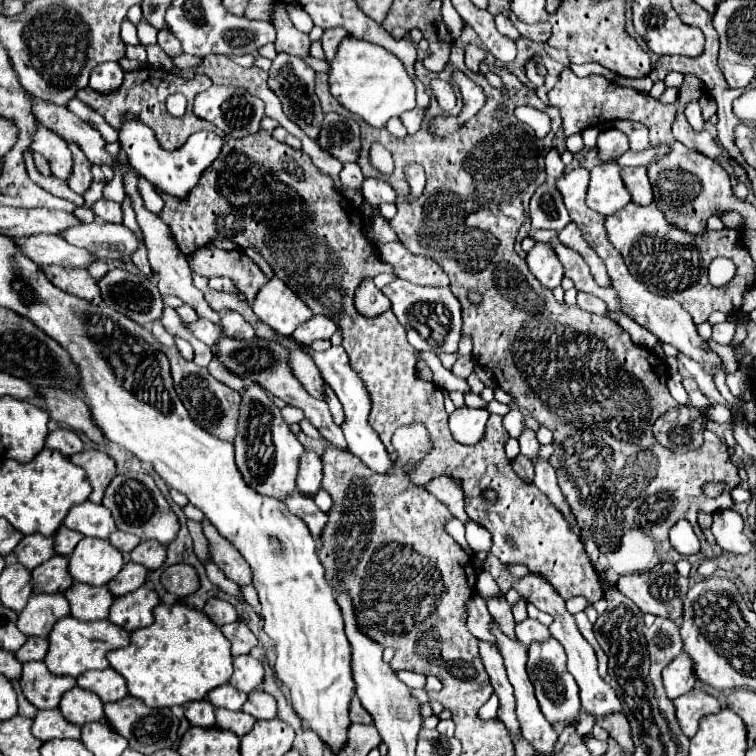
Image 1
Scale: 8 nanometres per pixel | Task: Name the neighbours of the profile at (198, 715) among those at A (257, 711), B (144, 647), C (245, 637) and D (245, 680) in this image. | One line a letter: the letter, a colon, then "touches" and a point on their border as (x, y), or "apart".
A: apart
B: touches (194, 700)
C: apart
D: apart

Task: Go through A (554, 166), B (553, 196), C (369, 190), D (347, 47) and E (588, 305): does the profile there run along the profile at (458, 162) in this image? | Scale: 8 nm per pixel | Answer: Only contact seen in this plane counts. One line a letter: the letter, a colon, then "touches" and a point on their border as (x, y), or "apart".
A: touches (544, 164)
B: touches (529, 201)
C: touches (392, 187)
D: touches (369, 124)
E: touches (590, 312)

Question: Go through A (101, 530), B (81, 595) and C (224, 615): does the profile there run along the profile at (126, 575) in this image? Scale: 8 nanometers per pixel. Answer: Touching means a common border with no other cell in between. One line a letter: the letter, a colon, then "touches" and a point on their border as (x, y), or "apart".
A: apart
B: touches (110, 590)
C: apart

